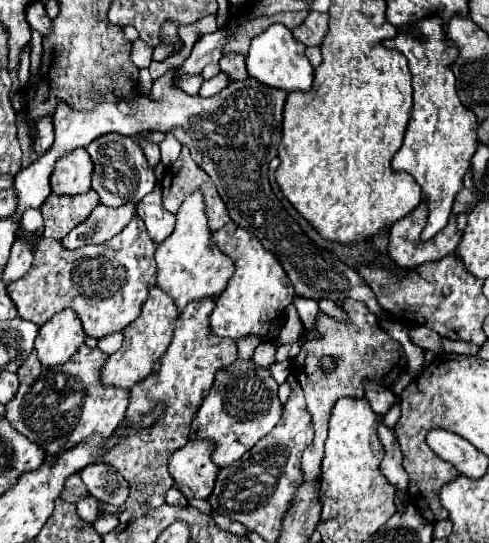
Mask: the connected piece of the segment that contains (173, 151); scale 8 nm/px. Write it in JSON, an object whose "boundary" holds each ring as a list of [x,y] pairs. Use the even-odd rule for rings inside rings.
{"boundary":[[[166,133],[166,137],[160,143],[160,151],[162,151],[162,163],[164,165],[172,165],[178,159],[182,145],[178,143],[178,139],[172,133]]]}

